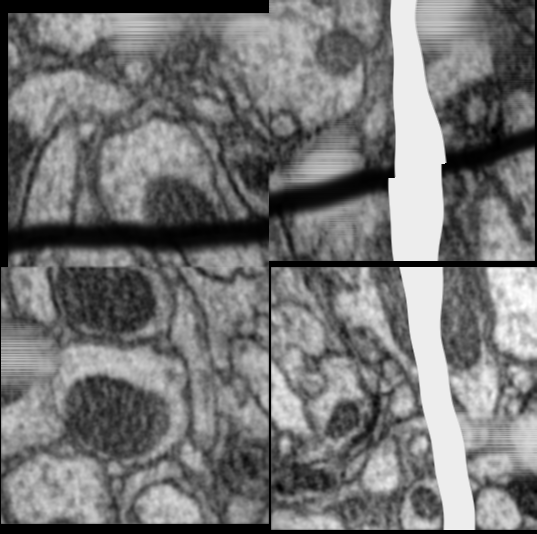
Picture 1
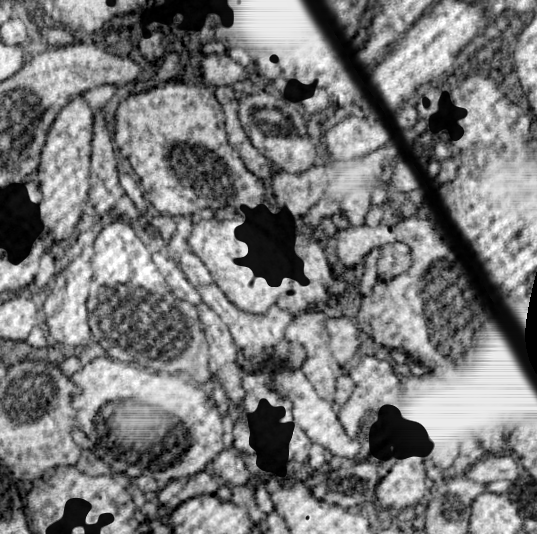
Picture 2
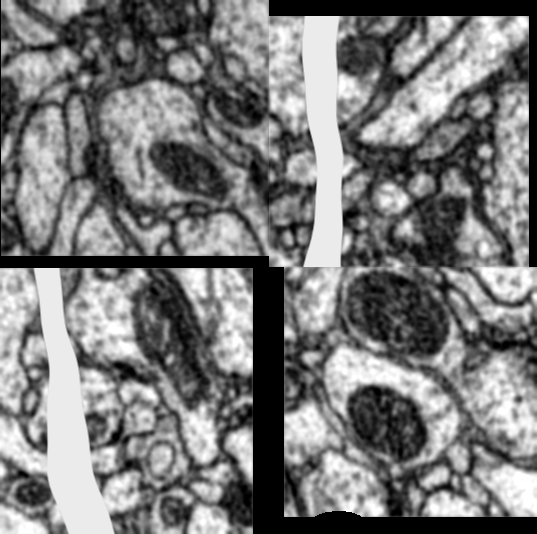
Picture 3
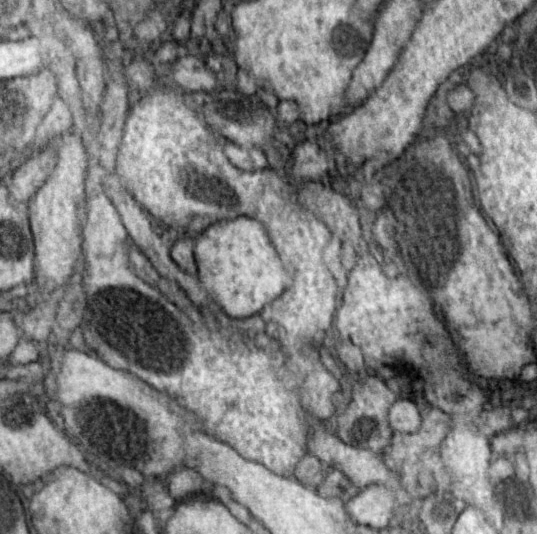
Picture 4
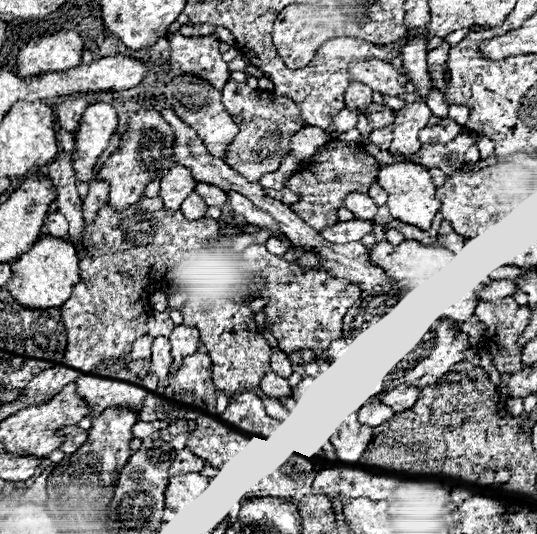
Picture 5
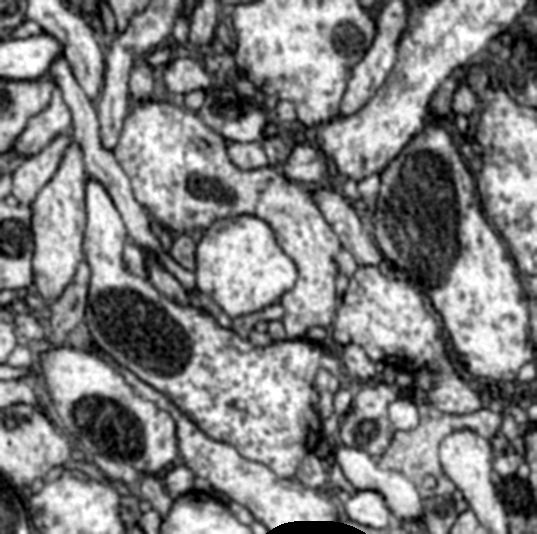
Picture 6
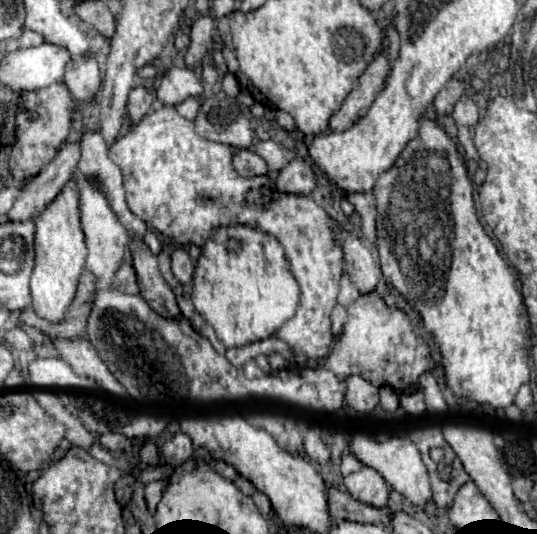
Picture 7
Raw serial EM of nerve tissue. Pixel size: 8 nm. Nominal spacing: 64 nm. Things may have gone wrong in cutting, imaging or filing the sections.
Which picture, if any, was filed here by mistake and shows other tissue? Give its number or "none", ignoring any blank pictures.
5

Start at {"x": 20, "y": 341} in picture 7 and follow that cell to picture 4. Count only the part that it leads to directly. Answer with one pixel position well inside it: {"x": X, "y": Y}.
{"x": 37, "y": 325}

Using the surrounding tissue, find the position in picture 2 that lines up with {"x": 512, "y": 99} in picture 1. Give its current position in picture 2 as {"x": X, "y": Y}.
{"x": 467, "y": 88}

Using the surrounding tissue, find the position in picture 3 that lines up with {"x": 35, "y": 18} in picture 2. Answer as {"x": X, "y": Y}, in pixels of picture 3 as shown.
{"x": 10, "y": 13}

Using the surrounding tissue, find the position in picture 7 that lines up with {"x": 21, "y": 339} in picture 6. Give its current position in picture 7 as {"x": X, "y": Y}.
{"x": 20, "y": 354}

